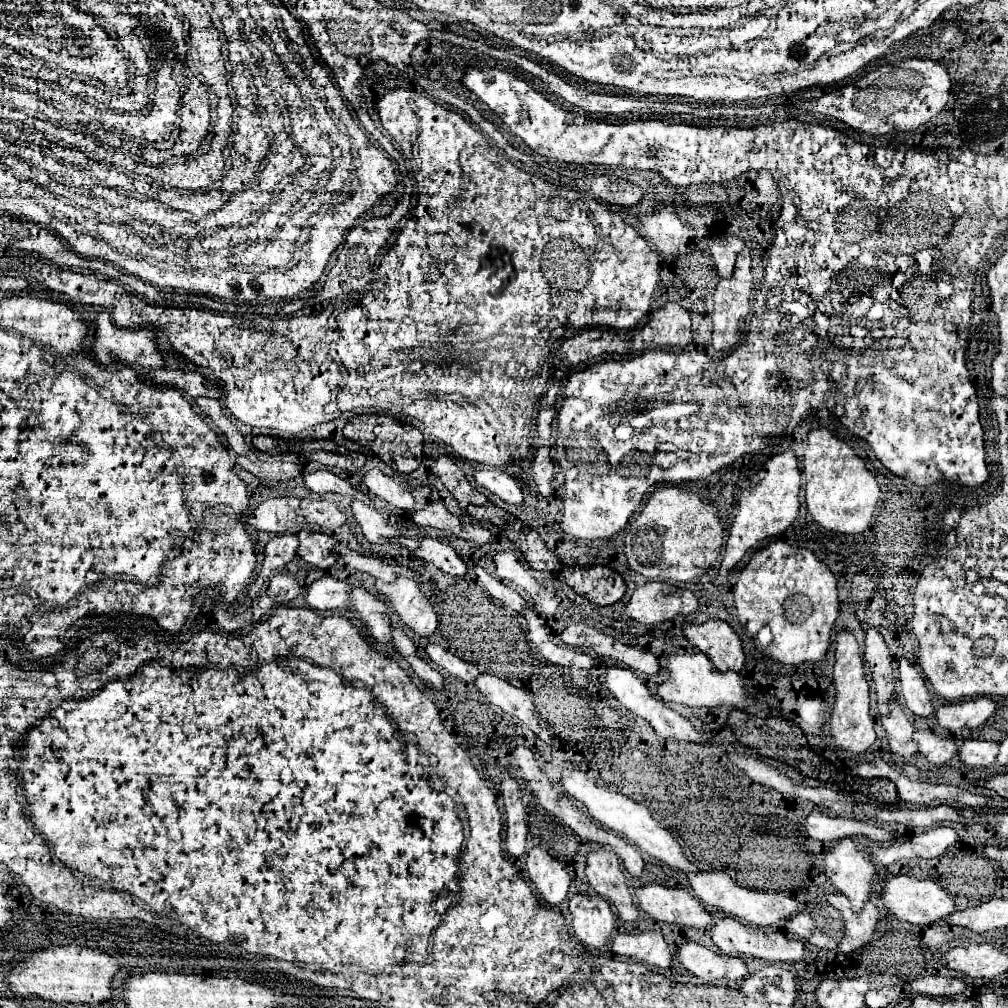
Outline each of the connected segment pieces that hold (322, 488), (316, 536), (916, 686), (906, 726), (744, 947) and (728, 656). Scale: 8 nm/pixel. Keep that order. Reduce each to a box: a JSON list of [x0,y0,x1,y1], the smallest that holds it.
[[303,470,357,498],[297,530,337,570],[899,662,935,718],[881,706,917,758],[711,918,805,962],[681,618,745,672]]

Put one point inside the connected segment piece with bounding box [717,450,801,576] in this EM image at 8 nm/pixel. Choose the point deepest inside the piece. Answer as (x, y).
(770, 506)

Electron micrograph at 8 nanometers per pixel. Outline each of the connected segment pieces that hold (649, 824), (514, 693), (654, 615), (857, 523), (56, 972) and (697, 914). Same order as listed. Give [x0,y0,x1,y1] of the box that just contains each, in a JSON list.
[[559,770,701,876],[474,674,545,724],[625,582,697,624],[803,428,881,535],[9,945,121,1004],[635,884,713,930]]

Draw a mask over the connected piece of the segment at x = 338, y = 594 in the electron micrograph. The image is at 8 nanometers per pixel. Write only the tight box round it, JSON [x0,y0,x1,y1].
[305,576,351,612]

